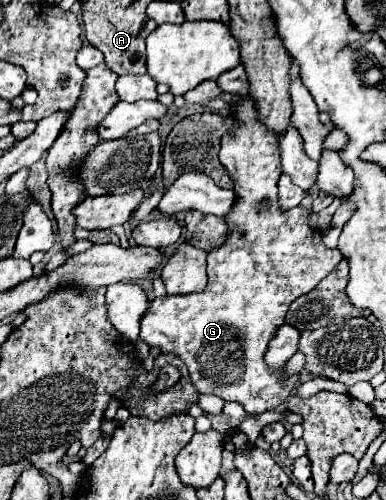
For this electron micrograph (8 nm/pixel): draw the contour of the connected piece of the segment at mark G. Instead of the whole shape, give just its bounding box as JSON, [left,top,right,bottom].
[139,96,341,416]

